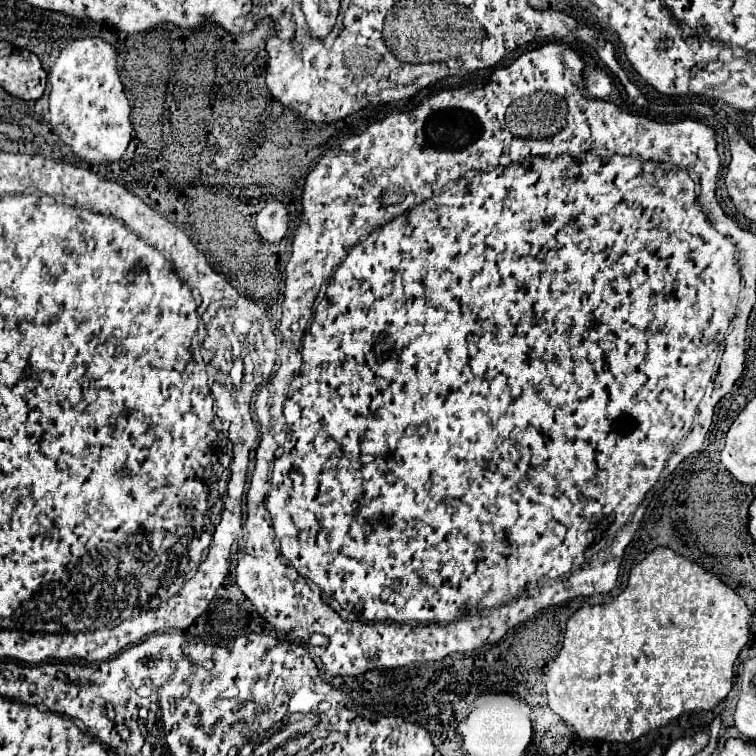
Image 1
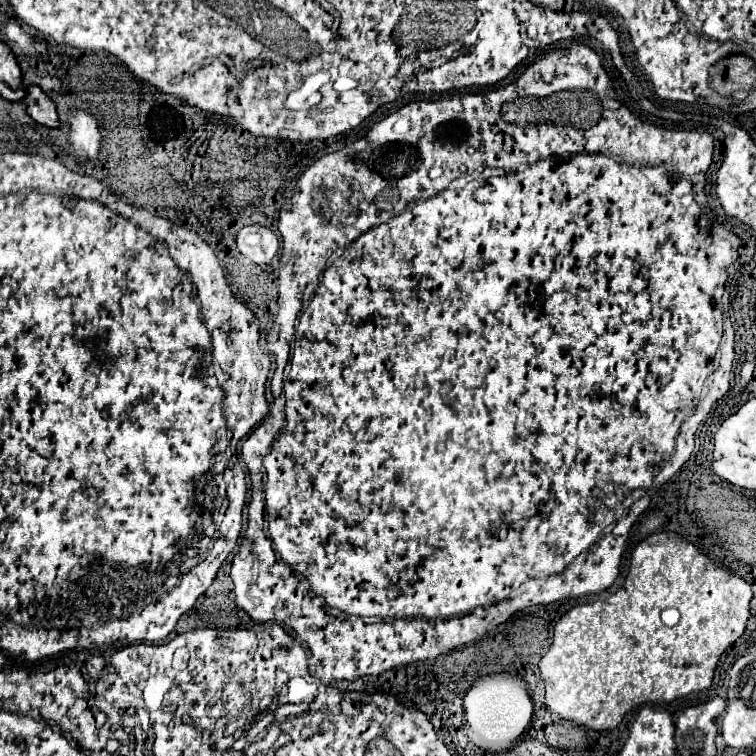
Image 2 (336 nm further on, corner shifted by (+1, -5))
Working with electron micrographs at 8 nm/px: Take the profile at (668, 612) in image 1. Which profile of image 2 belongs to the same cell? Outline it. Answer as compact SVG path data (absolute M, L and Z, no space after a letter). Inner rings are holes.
M664 531L662 533L652 533L642 543L636 545L636 549L632 553L632 563L630 563L628 577L626 577L624 587L620 591L616 591L606 601L578 605L578 607L570 609L566 615L562 615L560 621L556 623L554 643L548 649L548 653L540 659L540 673L542 673L542 681L546 683L546 703L548 703L548 707L556 715L560 715L562 719L574 721L574 723L584 725L588 729L604 731L604 729L614 729L622 721L622 717L628 711L632 711L634 707L638 707L638 705L644 705L644 703L670 703L670 701L674 701L678 697L686 697L688 693L698 693L698 691L710 687L718 659L722 657L722 653L746 629L746 623L748 623L748 617L750 617L750 607L748 607L750 605L750 599L752 599L750 585L742 577L730 575L726 569L714 565L704 553L698 551L696 545L688 543L686 539L682 539L676 533L664 533Z

